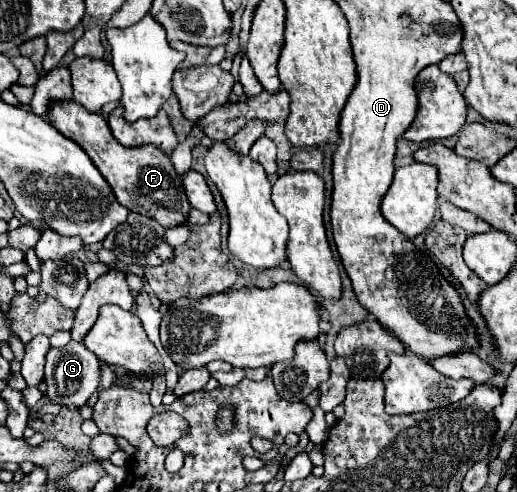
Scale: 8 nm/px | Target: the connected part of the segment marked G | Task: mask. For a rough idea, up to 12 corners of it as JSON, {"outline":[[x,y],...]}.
{"outline":[[72,340],[46,354],[46,396],[82,408],[102,362]]}

